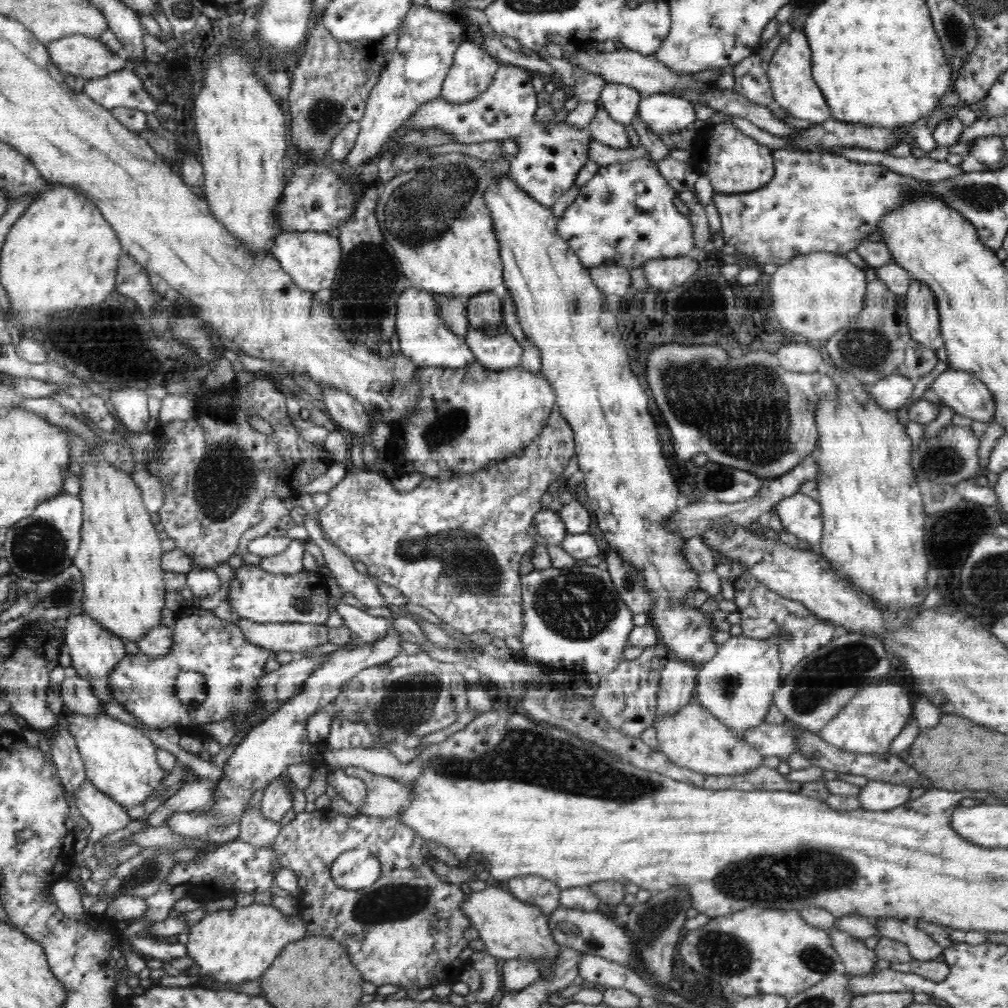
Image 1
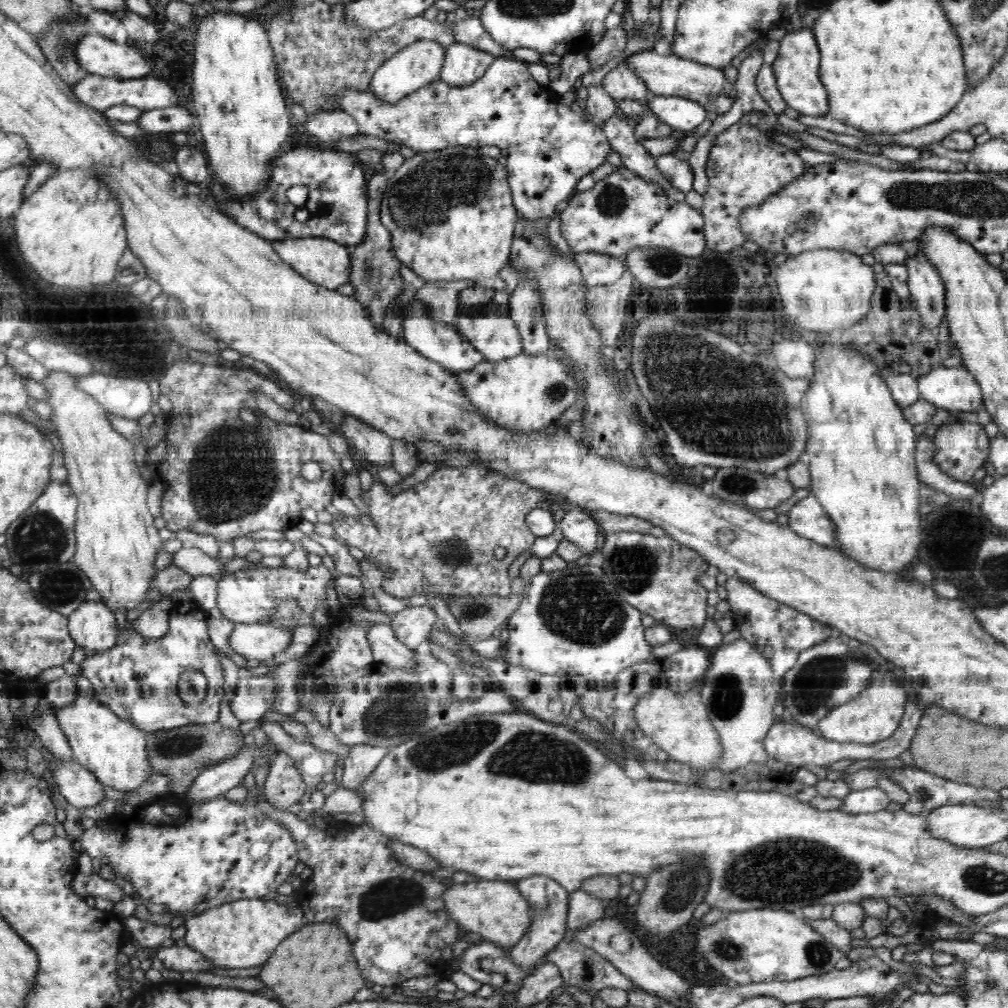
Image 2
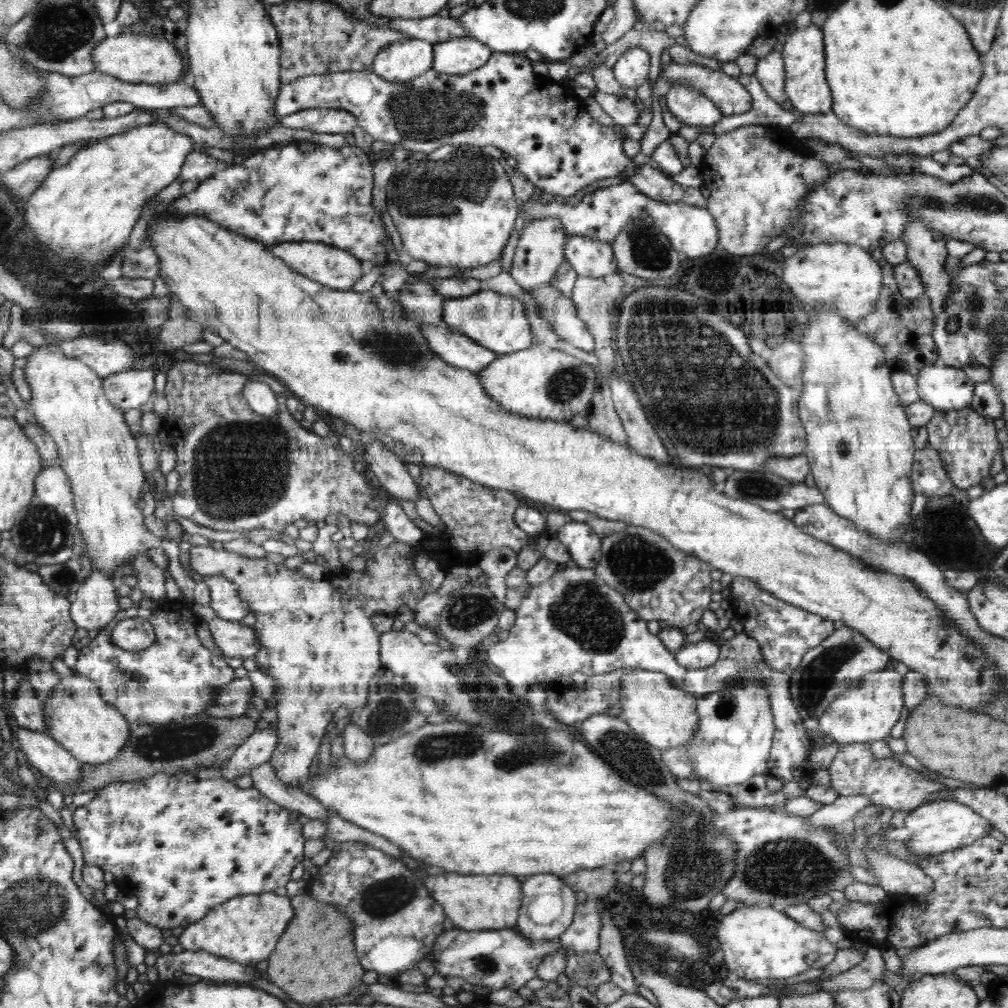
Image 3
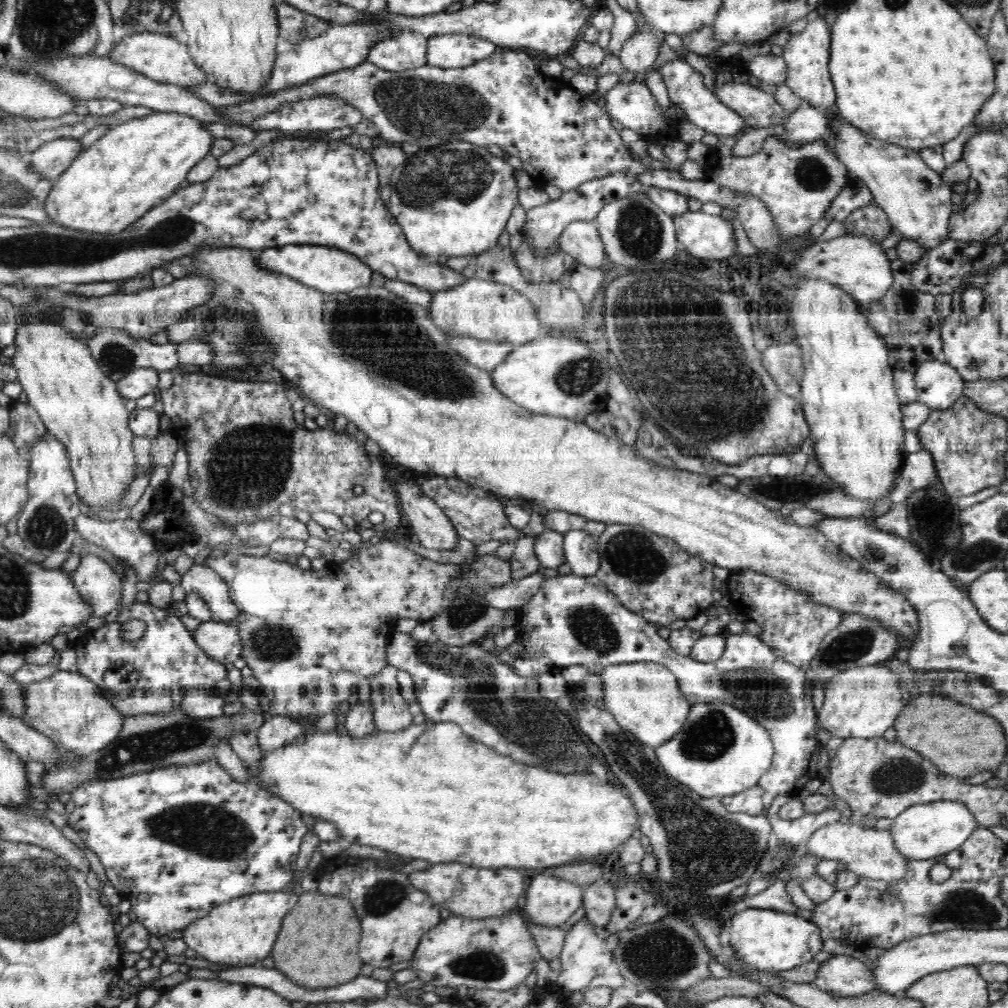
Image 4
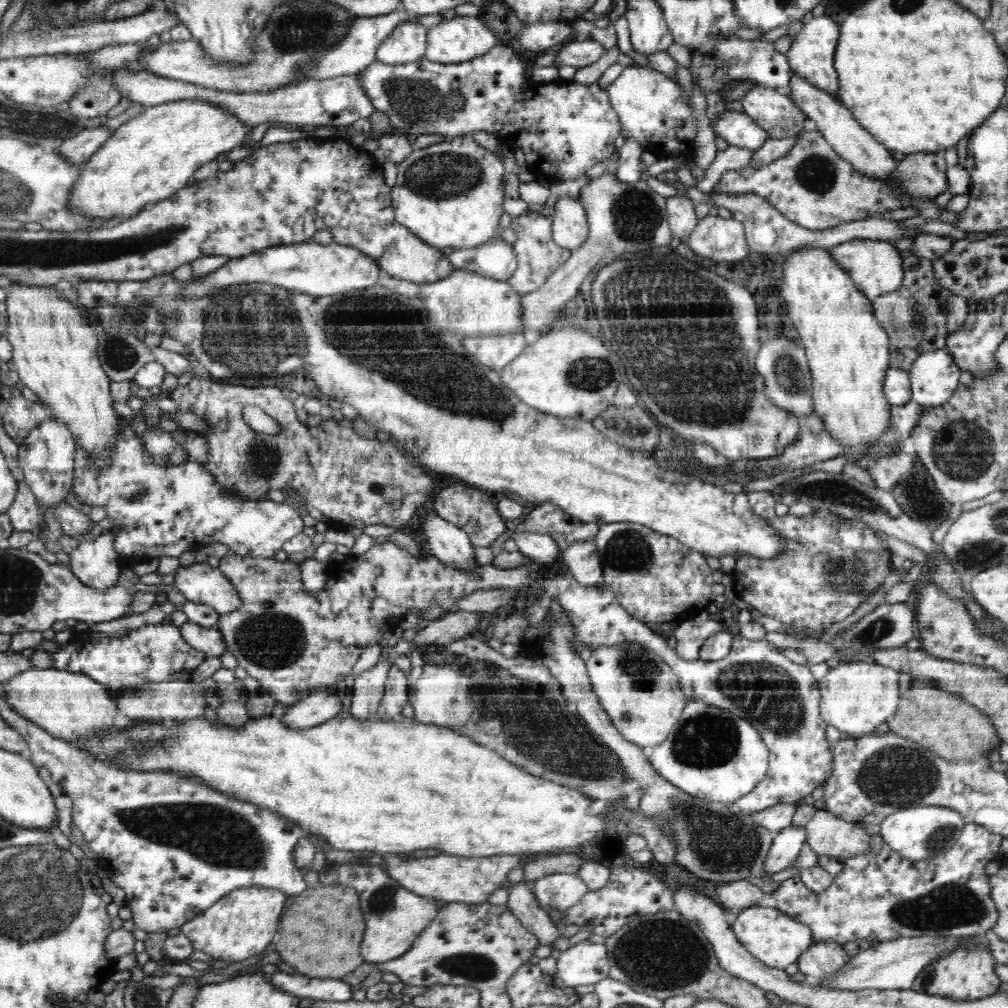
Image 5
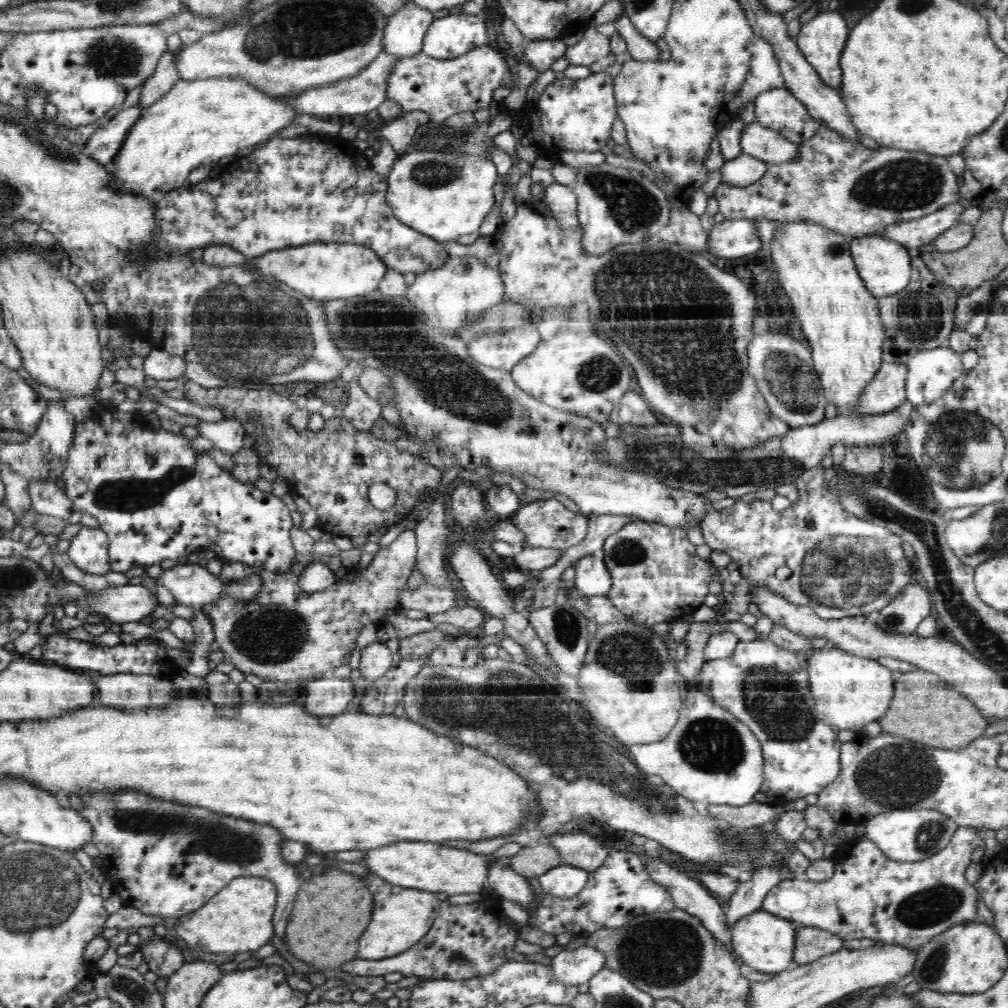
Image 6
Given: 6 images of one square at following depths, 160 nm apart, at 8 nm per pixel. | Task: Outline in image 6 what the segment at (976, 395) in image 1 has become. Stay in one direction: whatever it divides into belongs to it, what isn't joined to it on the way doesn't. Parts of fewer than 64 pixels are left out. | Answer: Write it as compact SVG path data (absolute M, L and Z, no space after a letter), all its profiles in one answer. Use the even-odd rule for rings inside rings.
M949 347L916 353L908 358L906 364L906 396L914 406L934 402L966 372L961 354Z

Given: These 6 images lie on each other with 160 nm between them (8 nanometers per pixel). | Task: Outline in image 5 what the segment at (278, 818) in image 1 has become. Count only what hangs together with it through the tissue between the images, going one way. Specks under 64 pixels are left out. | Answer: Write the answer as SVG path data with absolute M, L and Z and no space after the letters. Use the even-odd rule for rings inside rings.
M386 541L385 543L374 545L361 555L362 557L362 574L358 570L358 576L356 578L338 578L338 580L329 577L326 579L326 584L322 590L312 593L306 591L304 582L302 582L301 565L286 560L283 562L276 561L274 558L254 558L254 557L241 557L236 553L230 552L224 555L219 562L220 572L225 574L225 577L230 579L235 585L235 589L238 590L240 598L242 599L241 605L238 610L232 610L232 612L226 612L226 614L220 614L218 622L218 630L221 637L224 638L224 644L228 651L230 651L237 660L237 665L241 666L248 672L248 675L260 682L262 692L270 695L276 703L280 703L290 708L292 705L297 704L300 700L307 698L313 691L316 691L320 687L334 687L336 690L337 682L344 681L348 674L352 673L356 660L360 658L360 654L364 652L364 648L368 646L380 645L380 640L384 638L384 634L392 632L398 627L398 624L403 620L407 614L415 614L414 612L426 612L428 608L432 608L434 604L439 604L445 610L452 610L456 606L456 602L472 592L478 592L479 590L486 589L513 589L518 590L520 586L528 586L530 580L530 566L522 565L518 568L500 570L492 565L480 565L475 571L466 571L464 569L456 569L450 567L444 562L440 562L434 555L424 553L422 556L416 557L408 553L406 549L397 546L392 541Z

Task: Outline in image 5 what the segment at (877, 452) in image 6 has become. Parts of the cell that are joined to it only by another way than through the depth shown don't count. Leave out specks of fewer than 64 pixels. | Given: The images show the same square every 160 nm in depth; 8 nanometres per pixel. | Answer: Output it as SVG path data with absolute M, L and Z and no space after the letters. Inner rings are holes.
M898 451L891 456L878 458L868 466L868 472L878 489L888 493L897 493L902 478L908 478L914 468L917 454Z

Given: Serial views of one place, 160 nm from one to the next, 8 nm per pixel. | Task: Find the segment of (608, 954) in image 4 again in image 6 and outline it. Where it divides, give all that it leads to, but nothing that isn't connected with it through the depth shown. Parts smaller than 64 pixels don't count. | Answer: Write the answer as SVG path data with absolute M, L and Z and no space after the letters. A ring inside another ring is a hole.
M583 945L576 950L562 950L552 958L551 967L555 977L567 985L588 982L605 966L605 957L594 948Z

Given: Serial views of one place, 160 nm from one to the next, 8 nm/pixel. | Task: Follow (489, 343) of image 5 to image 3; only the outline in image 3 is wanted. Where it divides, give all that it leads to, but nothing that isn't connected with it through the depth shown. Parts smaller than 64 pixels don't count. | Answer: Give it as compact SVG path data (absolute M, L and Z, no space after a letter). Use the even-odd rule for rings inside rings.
M423 323L423 334L424 339L428 340L428 347L456 368L477 373L498 357L494 351L479 346L445 324Z

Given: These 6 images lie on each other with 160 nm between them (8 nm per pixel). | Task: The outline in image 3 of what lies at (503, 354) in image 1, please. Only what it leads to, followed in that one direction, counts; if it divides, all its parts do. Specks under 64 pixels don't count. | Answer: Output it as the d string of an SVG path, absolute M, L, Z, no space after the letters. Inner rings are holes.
M481 289L476 294L446 298L441 324L474 340L479 346L494 351L498 356L527 350L535 343L524 313L524 304L512 295L505 296L494 290Z

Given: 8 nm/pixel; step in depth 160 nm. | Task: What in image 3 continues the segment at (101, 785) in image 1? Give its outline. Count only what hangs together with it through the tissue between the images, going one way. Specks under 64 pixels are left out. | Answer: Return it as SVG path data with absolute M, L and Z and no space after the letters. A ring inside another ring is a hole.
M78 674L62 677L44 708L46 735L54 738L72 757L85 764L106 764L127 746L131 725L126 718L102 699L88 677Z

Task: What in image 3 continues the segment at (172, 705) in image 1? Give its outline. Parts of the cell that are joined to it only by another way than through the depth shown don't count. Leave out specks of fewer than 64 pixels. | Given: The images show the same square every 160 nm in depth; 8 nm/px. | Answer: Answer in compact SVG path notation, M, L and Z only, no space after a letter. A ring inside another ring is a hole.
M134 604L131 608L120 609L112 620L100 630L89 645L79 649L76 661L76 674L91 679L101 693L102 699L118 710L130 724L164 725L180 719L191 718L201 713L214 701L218 692L235 680L233 670L218 649L210 650L202 645L196 626L182 620L176 612L170 610L150 610ZM125 618L144 618L155 630L154 644L144 650L129 651L116 646L112 640L112 631L118 622Z

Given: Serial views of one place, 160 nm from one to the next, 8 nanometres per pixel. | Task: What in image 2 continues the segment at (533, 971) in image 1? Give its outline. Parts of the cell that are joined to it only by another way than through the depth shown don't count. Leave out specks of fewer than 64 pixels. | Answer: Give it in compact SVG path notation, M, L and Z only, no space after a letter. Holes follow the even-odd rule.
M544 876L522 878L518 881L517 887L528 901L528 905L533 908L534 917L528 932L520 938L509 954L512 956L512 962L520 970L530 970L538 966L538 962L550 955L556 949L556 945L564 940L570 892L553 878L544 878Z

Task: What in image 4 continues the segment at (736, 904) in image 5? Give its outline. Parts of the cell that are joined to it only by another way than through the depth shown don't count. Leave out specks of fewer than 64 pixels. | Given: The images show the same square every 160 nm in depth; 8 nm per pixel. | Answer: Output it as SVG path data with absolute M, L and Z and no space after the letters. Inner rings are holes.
M776 880L772 886L769 886L756 895L746 899L743 899L742 896L739 900L744 901L747 908L770 909L796 915L797 906L794 905L782 880Z

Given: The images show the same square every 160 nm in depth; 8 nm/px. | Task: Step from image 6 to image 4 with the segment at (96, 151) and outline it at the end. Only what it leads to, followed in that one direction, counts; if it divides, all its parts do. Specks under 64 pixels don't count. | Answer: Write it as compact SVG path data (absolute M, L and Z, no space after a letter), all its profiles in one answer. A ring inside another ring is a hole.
M59 138L39 146L29 154L29 161L43 178L56 181L83 150L79 139Z

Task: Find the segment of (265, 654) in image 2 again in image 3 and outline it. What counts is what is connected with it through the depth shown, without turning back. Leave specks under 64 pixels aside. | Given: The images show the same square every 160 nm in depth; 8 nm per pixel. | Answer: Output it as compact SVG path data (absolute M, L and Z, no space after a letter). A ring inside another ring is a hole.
M195 602L190 603L190 607L199 619L208 623L215 646L224 658L236 657L244 660L256 656L260 644L256 642L256 631L252 627L240 621L220 618L210 605L204 606Z

